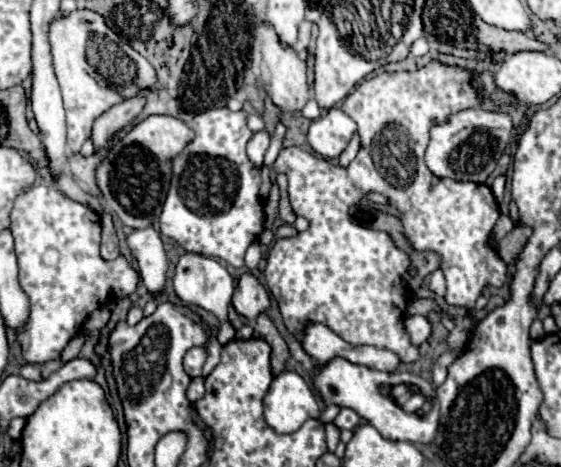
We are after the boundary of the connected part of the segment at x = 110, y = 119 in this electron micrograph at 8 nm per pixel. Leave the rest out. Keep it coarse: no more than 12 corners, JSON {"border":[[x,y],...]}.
{"border":[[150,90],[114,104],[96,118],[92,140],[104,148],[144,108]]}

